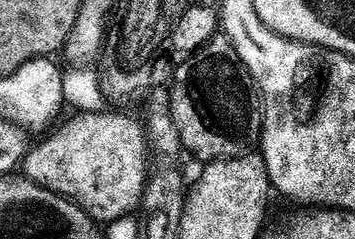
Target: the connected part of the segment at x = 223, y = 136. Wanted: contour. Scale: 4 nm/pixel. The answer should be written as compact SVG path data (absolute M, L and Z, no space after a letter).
M219 33L210 43L199 48L191 58L178 64L173 71L173 82L170 84L171 115L179 126L179 136L184 148L187 147L200 159L200 164L225 163L232 159L250 156L251 151L260 146L263 138L263 101L255 78L249 69L237 57L237 49L227 40L226 35Z

